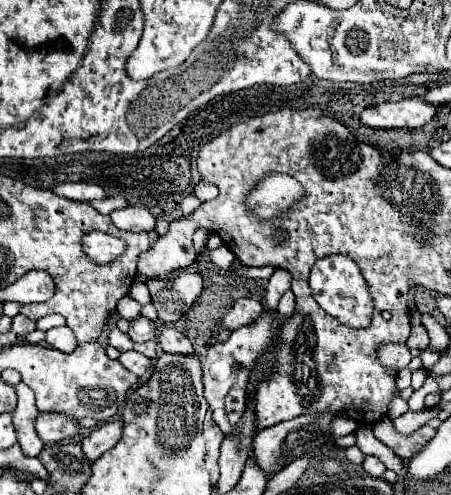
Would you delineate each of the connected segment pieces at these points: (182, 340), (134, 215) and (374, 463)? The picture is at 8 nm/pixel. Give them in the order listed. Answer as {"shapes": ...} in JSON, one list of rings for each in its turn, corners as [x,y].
{"shapes":[[[[162,327],[160,329],[158,343],[160,343],[162,351],[166,351],[166,353],[184,353],[184,355],[194,353],[190,339],[186,335],[182,335],[180,331],[170,329],[170,327]]],[[[124,207],[110,213],[110,219],[118,229],[124,231],[152,231],[156,225],[156,219],[150,215],[150,211],[140,207]]],[[[368,455],[368,457],[364,459],[362,469],[364,469],[368,475],[372,475],[372,477],[382,477],[382,473],[386,471],[384,463],[382,463],[378,457],[372,457],[372,455]]]]}

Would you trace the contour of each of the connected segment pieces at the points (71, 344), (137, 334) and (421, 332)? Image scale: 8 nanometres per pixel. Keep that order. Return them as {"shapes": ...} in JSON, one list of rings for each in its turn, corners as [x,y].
{"shapes":[[[[64,325],[64,327],[54,327],[54,329],[48,329],[46,331],[46,343],[54,349],[60,349],[60,351],[74,351],[76,349],[76,339],[74,339],[74,333]]],[[[138,315],[136,319],[130,321],[130,329],[128,329],[128,337],[136,343],[144,343],[156,337],[156,323],[152,319],[146,319],[142,315]]],[[[414,327],[410,337],[408,337],[408,341],[406,341],[406,345],[410,349],[426,349],[428,347],[428,333],[426,333],[426,329],[424,327]]]]}

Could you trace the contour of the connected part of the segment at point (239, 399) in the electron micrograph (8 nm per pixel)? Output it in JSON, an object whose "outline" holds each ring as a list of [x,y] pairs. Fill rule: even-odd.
{"outline":[[[276,269],[274,275],[268,281],[266,287],[266,309],[262,311],[260,317],[256,317],[250,325],[244,325],[240,329],[236,329],[228,341],[224,343],[216,343],[208,349],[208,355],[202,361],[202,371],[204,371],[204,397],[210,405],[210,409],[214,411],[214,421],[218,423],[218,427],[222,429],[222,433],[234,441],[240,441],[238,437],[238,423],[244,417],[246,411],[246,387],[248,387],[248,379],[250,373],[256,365],[256,359],[272,345],[276,329],[274,329],[274,315],[276,315],[276,307],[280,297],[290,289],[290,281],[292,275],[286,269]]]}

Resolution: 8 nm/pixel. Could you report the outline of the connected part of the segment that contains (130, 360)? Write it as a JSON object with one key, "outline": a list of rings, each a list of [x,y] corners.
{"outline":[[[126,351],[126,353],[120,353],[120,357],[118,357],[118,361],[130,371],[130,373],[134,373],[136,377],[142,377],[146,371],[148,371],[148,367],[152,365],[150,363],[150,359],[146,357],[146,355],[142,355],[142,353],[136,353],[136,351]]]}

